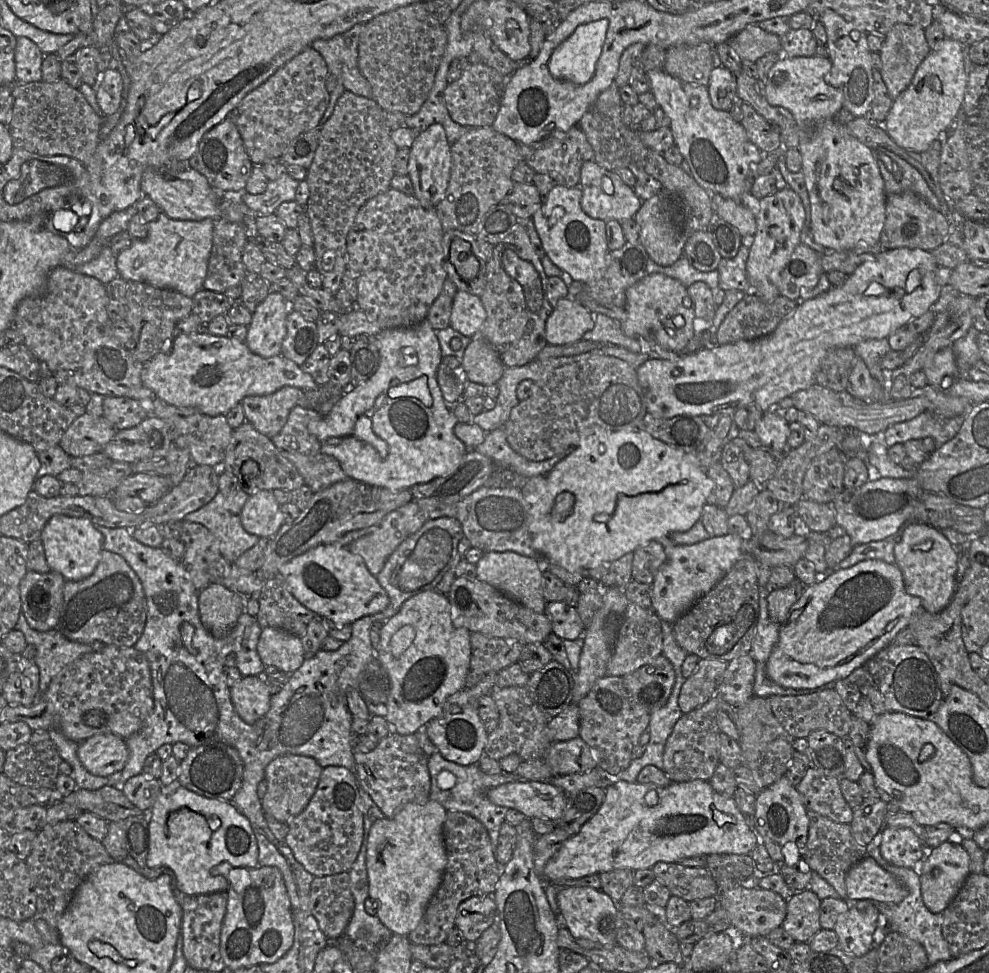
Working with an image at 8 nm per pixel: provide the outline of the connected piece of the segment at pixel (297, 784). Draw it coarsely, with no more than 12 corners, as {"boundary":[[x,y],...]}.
{"boundary":[[286,754],[265,768],[264,814],[288,824],[308,805],[322,769]]}

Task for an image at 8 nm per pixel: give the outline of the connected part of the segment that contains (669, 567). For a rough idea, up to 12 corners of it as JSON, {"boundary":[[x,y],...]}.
{"boundary":[[726,534],[664,548],[653,610],[673,624],[743,555]]}

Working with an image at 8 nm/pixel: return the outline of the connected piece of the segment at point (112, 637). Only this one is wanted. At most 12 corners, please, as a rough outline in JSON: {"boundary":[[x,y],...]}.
{"boundary":[[103,549],[66,580],[56,629],[84,644],[132,647],[147,601],[122,556]]}

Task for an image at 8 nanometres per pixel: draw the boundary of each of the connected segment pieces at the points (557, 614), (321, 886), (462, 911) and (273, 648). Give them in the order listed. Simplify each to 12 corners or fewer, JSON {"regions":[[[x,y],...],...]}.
{"regions":[[[547,602],[552,633],[577,639],[586,629],[576,607]],[[348,872],[314,877],[310,910],[327,939],[355,902]],[[492,895],[462,902],[455,918],[475,943],[497,921]],[[262,629],[257,652],[265,666],[288,673],[306,659],[300,637]]]}

